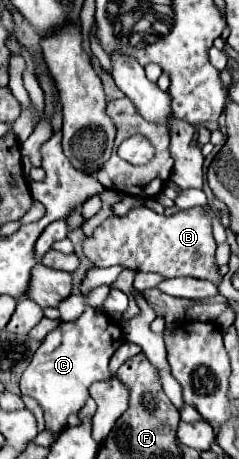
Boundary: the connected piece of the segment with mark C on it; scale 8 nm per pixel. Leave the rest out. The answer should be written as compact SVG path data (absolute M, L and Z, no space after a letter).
M87 308L77 322L59 324L57 330L47 334L35 352L31 364L21 376L21 394L31 396L43 408L45 426L55 438L65 430L67 418L75 414L89 398L89 386L97 380L109 380L109 360L123 344L123 332L115 320L99 310Z

